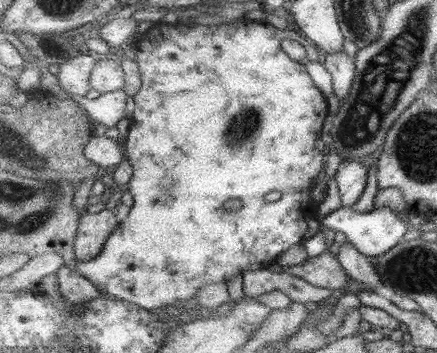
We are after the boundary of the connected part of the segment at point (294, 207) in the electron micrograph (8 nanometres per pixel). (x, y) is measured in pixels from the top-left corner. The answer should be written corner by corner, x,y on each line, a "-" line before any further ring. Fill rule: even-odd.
247,18
239,19
229,26
193,26
181,22
177,24
156,24
137,41
133,49
138,50
137,58
141,64
144,85
137,94
136,111
131,120
130,135
126,143
128,158
134,168
134,176
130,182
130,192
135,204
127,219
119,224
119,228
109,236
104,252
91,262
79,262
79,272
94,282
99,288
124,301
131,301
150,311
160,311
168,305
185,310
196,302
199,291
209,283
229,282
235,274
245,274
249,270
268,268
277,263
277,258
295,244
304,244
321,232
323,219
319,216
319,202
313,199
313,188
319,181
319,174
325,168
325,152
317,150
317,142
324,133
330,118
329,104
331,100
317,86
311,76
307,64
293,60
283,50
283,40
293,39
305,46
312,62
319,60
319,46
296,30
279,30
269,23
259,23
-
173,178
175,184
170,188
171,193
162,186
163,180
-
283,192
283,198
275,203
267,202
267,194
-
241,199
243,208
239,212
225,212
227,201

